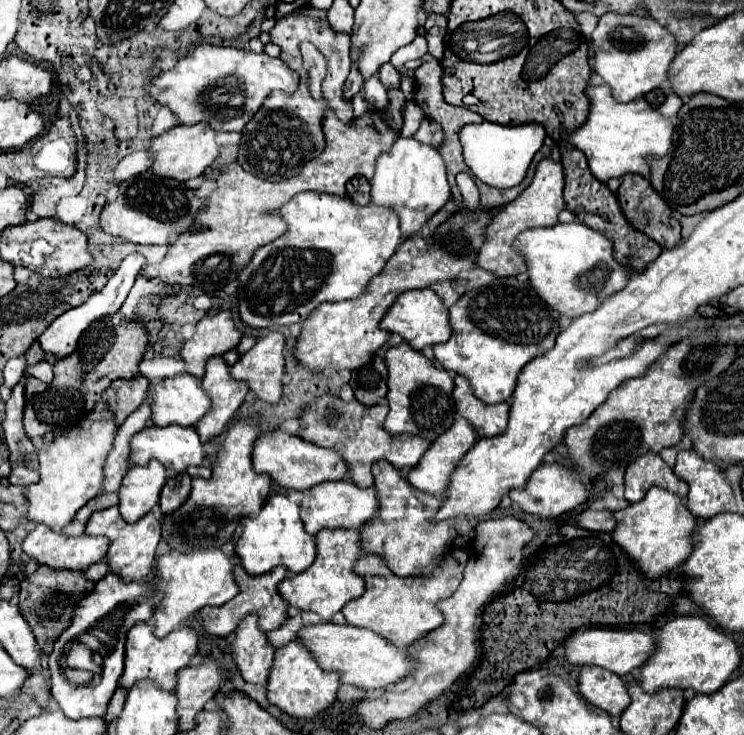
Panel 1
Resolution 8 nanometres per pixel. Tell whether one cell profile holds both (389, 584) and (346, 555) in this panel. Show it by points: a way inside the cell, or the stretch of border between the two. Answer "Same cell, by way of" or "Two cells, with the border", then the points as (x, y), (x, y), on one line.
Two cells, with the border (341, 611), (345, 604), (348, 604), (351, 600), (356, 600), (365, 593), (365, 581), (353, 572), (353, 566), (361, 555)

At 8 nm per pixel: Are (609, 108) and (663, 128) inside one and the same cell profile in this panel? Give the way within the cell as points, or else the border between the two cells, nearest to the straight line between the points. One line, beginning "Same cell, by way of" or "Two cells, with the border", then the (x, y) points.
Same cell, by way of (635, 122)

